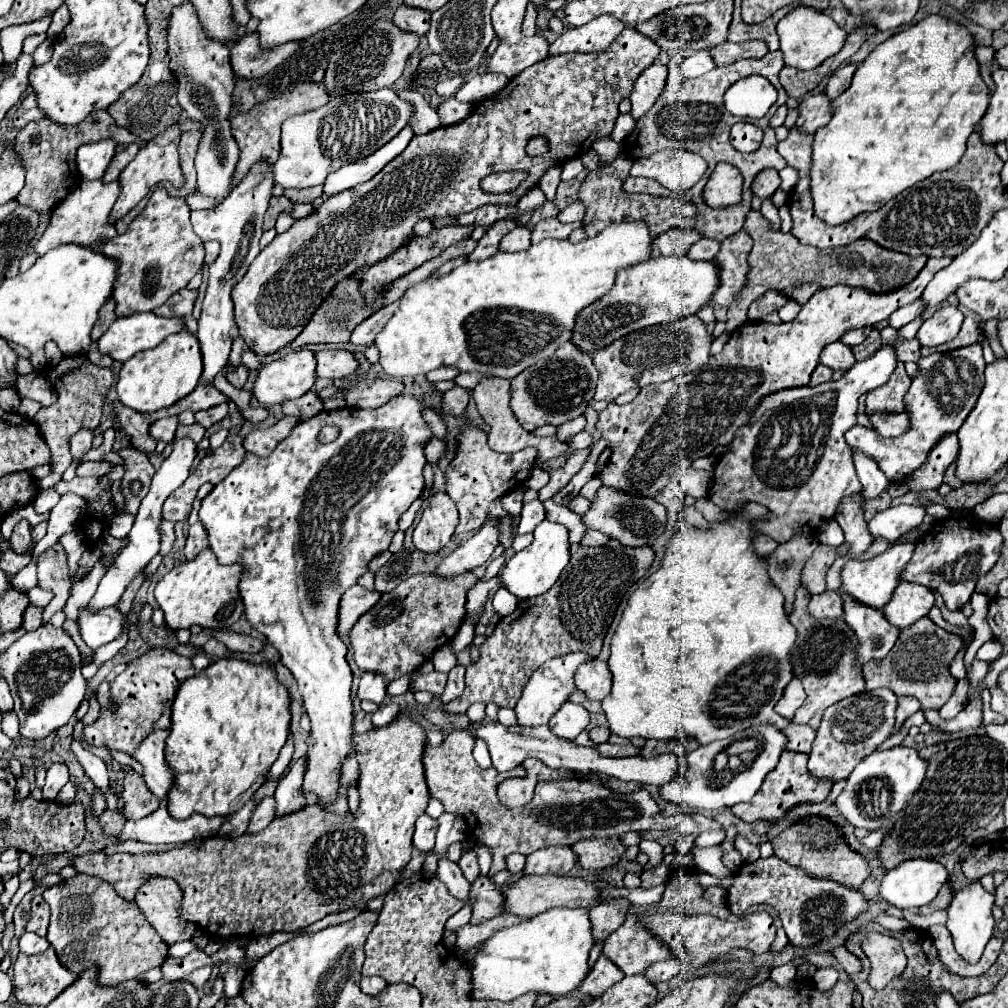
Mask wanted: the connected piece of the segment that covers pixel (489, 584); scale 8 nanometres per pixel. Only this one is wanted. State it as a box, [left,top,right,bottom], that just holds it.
[466,576,503,620]

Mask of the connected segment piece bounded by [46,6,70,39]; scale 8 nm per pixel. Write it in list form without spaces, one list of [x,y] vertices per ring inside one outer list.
[[[60,6],[52,16],[52,22],[46,32],[47,37],[57,38],[70,21],[70,14],[66,6]]]

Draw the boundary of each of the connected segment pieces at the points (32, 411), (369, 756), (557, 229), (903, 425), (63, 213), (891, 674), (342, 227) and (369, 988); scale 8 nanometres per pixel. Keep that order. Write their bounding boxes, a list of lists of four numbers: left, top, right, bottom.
[[19,398,41,418],[73,710,429,938],[531,218,581,244],[869,414,911,438],[35,180,119,256],[863,616,963,710],[233,28,661,354],[361,976,387,996]]

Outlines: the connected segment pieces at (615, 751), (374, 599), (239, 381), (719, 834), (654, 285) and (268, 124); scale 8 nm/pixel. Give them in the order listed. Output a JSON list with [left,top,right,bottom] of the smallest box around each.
[[597,744,641,758],[339,584,381,636],[227,364,247,388],[695,830,725,848],[573,256,719,354],[231,82,329,186]]

